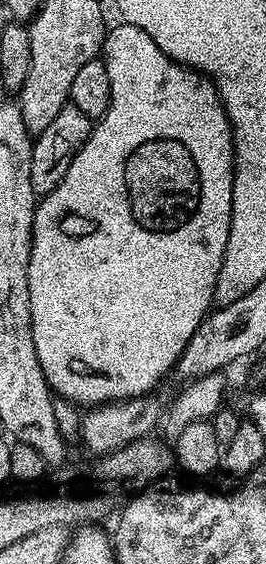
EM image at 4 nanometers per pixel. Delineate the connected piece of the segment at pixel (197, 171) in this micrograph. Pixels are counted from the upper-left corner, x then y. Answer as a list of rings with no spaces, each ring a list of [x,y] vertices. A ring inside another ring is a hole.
[[[118,24],[115,30],[113,27],[107,33],[104,61],[108,68],[108,84],[112,84],[108,112],[104,112],[104,116],[93,123],[90,139],[80,148],[68,172],[64,172],[64,180],[60,180],[54,191],[37,203],[34,212],[32,256],[28,264],[28,292],[32,300],[32,340],[36,344],[40,368],[55,395],[86,408],[149,395],[153,391],[150,389],[172,370],[172,359],[176,360],[184,352],[188,340],[192,340],[192,336],[215,305],[214,289],[232,224],[234,134],[230,130],[226,109],[218,99],[218,90],[213,82],[197,70],[173,62],[167,54],[160,52],[152,36],[148,36],[148,32],[125,24]],[[162,330],[170,330],[170,350],[162,346]]]

